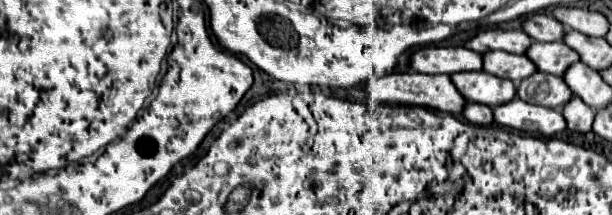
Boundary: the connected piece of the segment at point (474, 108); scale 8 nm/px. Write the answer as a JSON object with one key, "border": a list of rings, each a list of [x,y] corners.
{"border":[[[466,103],[464,117],[474,125],[494,125],[492,121],[492,107],[480,103]]]}

